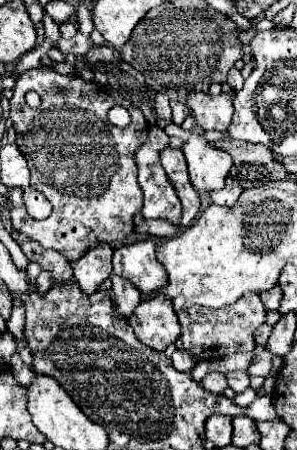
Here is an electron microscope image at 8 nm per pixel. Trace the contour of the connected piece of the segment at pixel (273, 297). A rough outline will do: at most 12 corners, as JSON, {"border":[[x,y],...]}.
{"border":[[275,285],[263,291],[261,301],[265,309],[277,309],[281,287]]}

